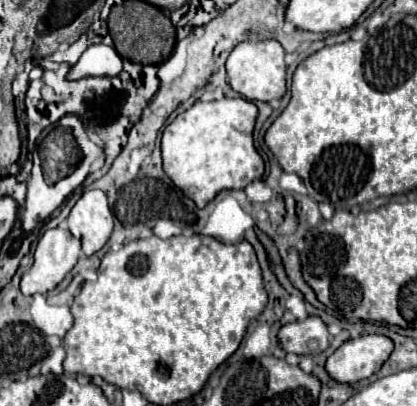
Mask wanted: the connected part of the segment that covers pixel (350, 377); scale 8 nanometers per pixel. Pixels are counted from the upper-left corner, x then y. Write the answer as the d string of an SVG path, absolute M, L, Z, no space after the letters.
M359 336L341 344L325 364L327 374L339 384L355 384L375 374L389 358L393 342L387 336Z

